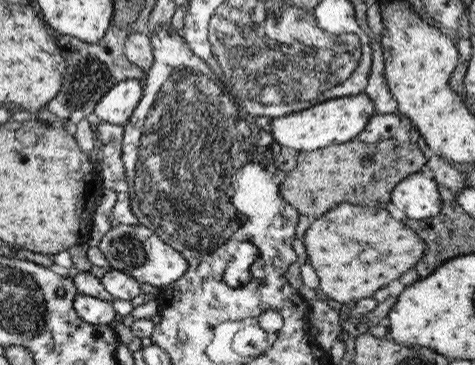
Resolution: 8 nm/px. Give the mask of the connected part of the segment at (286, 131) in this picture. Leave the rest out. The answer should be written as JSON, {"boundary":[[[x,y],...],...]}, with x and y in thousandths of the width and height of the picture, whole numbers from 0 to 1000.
{"boundary":[[[760,252],[749,260],[693,271],[651,296],[571,326],[566,364],[589,400],[604,400],[625,414],[653,414],[695,395],[747,384],[785,310],[787,279]]]}

